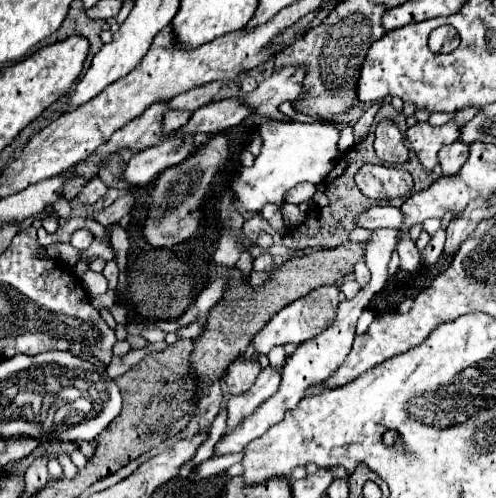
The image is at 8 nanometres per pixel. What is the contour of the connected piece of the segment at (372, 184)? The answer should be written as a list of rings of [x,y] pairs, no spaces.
[[[363,165],[355,173],[355,183],[361,193],[375,201],[393,201],[409,197],[413,191],[413,177],[409,171],[387,165]]]

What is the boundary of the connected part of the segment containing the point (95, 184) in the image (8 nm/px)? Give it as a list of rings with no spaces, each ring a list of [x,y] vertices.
[[[93,177],[91,181],[87,181],[87,185],[79,191],[77,199],[85,205],[95,205],[107,191],[107,185],[103,185],[103,181],[99,177]]]

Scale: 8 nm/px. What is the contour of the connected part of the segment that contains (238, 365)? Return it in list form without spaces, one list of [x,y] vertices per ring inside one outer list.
[[[235,361],[227,375],[225,375],[225,383],[231,391],[231,395],[243,395],[247,393],[247,389],[251,389],[251,385],[255,383],[255,377],[259,377],[261,367],[257,361]]]

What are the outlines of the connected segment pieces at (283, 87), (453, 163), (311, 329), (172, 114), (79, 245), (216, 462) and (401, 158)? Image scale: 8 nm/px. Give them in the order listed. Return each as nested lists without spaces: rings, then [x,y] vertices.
[[[287,67],[273,73],[267,81],[259,83],[259,87],[251,93],[239,91],[239,101],[247,105],[253,113],[265,117],[279,117],[279,105],[285,101],[295,101],[301,95],[301,81],[303,81],[301,67]]]
[[[461,141],[445,145],[439,151],[439,165],[443,175],[455,175],[461,169],[461,165],[467,161],[467,157],[469,157],[469,147],[463,145]]]
[[[325,285],[325,287],[319,287],[315,291],[311,291],[307,297],[301,297],[299,301],[293,301],[291,305],[287,305],[285,309],[281,309],[269,323],[267,327],[263,327],[255,339],[253,339],[253,347],[255,351],[261,355],[267,355],[273,347],[279,347],[279,345],[287,345],[287,343],[301,343],[301,341],[307,341],[315,335],[319,335],[321,331],[325,331],[333,321],[335,321],[335,315],[337,315],[337,303],[339,303],[339,287],[335,285]]]
[[[175,109],[175,111],[167,111],[165,115],[165,125],[163,125],[163,133],[173,133],[177,131],[181,125],[185,125],[189,121],[191,113],[183,113],[183,109]]]
[[[79,229],[79,231],[75,231],[73,235],[71,235],[71,245],[75,247],[75,249],[87,249],[91,243],[93,243],[93,233],[91,231],[87,231],[87,229]]]
[[[239,452],[226,454],[220,457],[211,457],[211,459],[204,461],[198,466],[197,471],[189,476],[189,480],[199,482],[203,479],[220,475],[235,463],[240,462],[243,455],[243,452]]]
[[[381,121],[375,129],[375,153],[379,159],[387,163],[405,163],[407,161],[407,145],[393,121]]]

